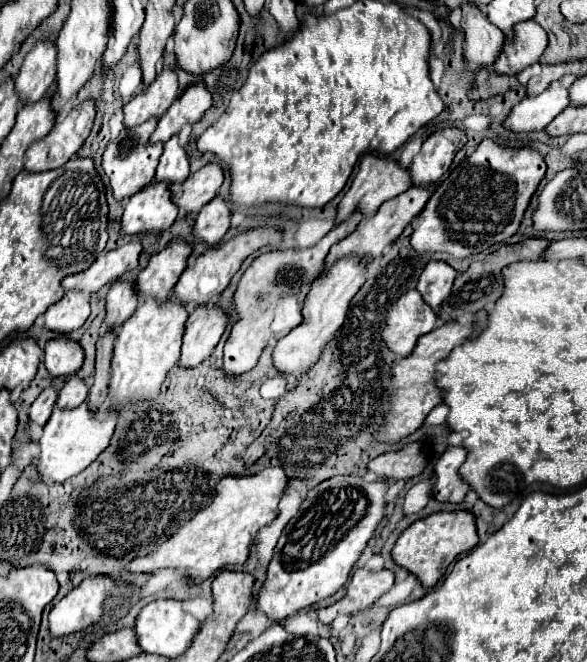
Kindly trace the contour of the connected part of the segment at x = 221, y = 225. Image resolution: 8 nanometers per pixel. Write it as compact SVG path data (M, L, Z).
M217 195L215 199L211 199L211 203L207 203L207 205L199 211L193 233L195 233L197 237L205 239L209 245L215 245L215 243L219 243L221 237L227 233L229 221L231 221L229 205Z

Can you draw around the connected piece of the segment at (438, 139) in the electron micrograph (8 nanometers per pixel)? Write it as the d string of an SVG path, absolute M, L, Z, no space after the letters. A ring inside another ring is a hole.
M445 127L431 133L421 151L413 157L409 165L409 173L413 179L413 185L431 185L433 181L439 181L443 173L447 173L455 153L467 143L467 135L459 127Z

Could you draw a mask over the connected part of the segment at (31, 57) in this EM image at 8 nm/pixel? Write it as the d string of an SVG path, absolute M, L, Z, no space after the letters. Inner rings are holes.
M39 39L27 53L23 67L17 75L17 93L21 103L35 103L45 95L47 87L55 81L57 73L57 47L53 39Z

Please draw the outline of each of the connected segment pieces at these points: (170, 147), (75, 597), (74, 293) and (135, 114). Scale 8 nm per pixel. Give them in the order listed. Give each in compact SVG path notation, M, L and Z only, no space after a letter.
M173 135L165 143L155 179L169 181L169 183L181 183L187 177L189 177L189 157L187 157L187 151L179 145L177 135Z
M109 577L85 579L77 589L65 595L49 613L49 631L55 637L69 635L97 623L103 613L103 599L117 583Z
M77 289L65 291L63 299L45 311L45 329L57 333L71 333L79 329L89 317L89 295Z
M163 69L151 85L137 93L129 103L125 103L125 127L135 127L147 121L151 115L161 117L163 111L179 97L179 83L175 69Z

